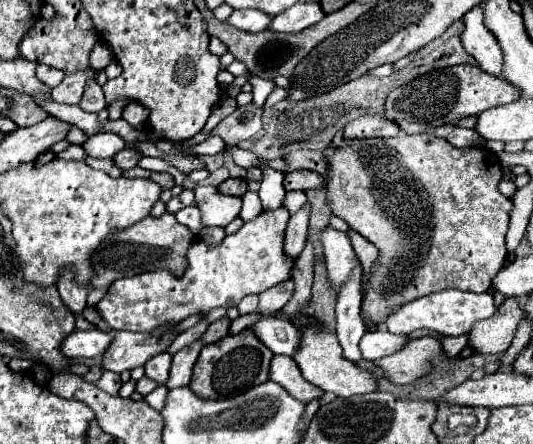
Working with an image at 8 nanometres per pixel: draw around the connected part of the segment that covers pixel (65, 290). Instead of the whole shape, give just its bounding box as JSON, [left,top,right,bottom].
[58,268,88,314]

